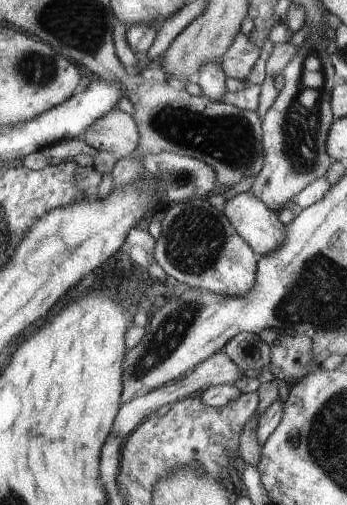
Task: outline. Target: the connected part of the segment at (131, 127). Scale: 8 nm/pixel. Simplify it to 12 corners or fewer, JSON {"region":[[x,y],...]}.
{"region":[[113,109],[81,138],[120,161],[138,146],[131,114]]}

